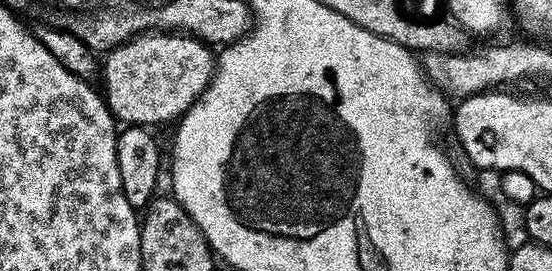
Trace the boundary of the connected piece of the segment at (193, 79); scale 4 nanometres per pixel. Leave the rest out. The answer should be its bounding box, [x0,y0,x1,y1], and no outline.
[104,32,216,127]

